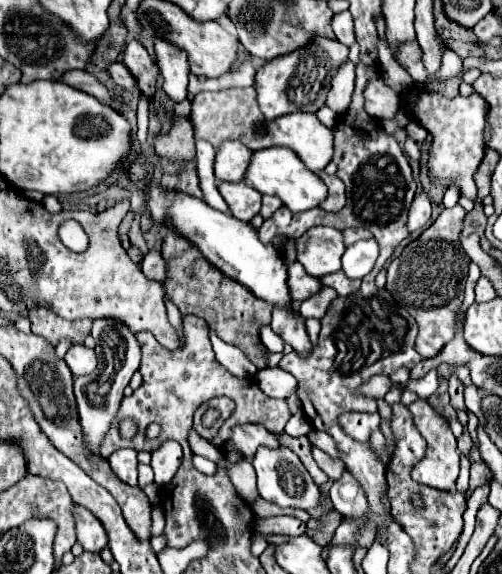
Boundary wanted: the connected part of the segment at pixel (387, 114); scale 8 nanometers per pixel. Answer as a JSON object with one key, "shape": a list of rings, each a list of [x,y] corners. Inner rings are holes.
{"shape":[[[373,76],[365,88],[365,110],[381,122],[391,120],[399,110],[399,96],[379,76]]]}

